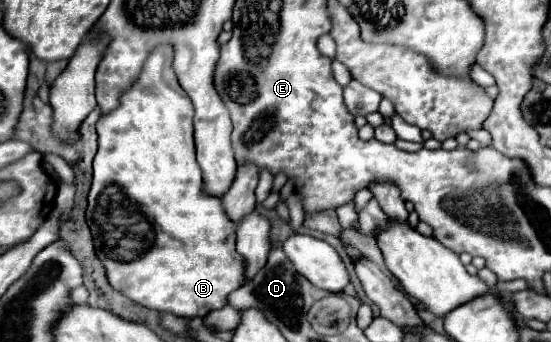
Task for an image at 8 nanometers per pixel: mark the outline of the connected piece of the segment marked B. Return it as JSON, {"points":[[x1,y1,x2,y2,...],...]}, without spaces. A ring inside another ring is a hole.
{"points":[[160,44,154,46,150,50,150,56,146,58,142,72,138,74,138,78,134,80,134,84,130,88,126,88,126,92,118,98,118,108,114,108,108,114,102,114,96,130,98,130,98,154,94,158,94,178,92,178,92,188,88,194,88,210,86,210,86,222,92,230,94,236,94,250,98,260,102,262,104,270,106,270,106,278,110,282,110,286,118,292,122,292,124,296,128,296,130,300,134,300,136,304,142,304,146,308,158,310,158,312,170,312,182,318,196,318,196,316,206,316,210,310,222,308,226,306,226,296,240,288,244,284,244,260,242,256,236,252,234,242,236,242,236,226,228,220,224,208,222,208,222,200,218,198,210,198,204,194,202,188,202,176,200,176,200,168,196,162,196,154,194,154,194,138,192,138,192,116,194,116,194,108,190,98,186,96,186,92,182,90,182,86,176,80,176,74,172,70,172,60,174,60,174,50,168,44],[108,186,118,186,120,192,128,198,100,198,102,192]]}

